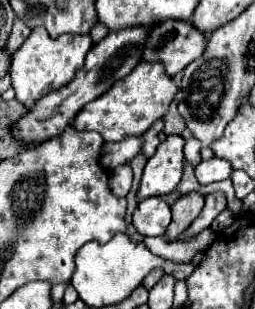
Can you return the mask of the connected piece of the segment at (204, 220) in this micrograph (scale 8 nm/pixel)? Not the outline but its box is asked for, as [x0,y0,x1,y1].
[180,191,226,239]

